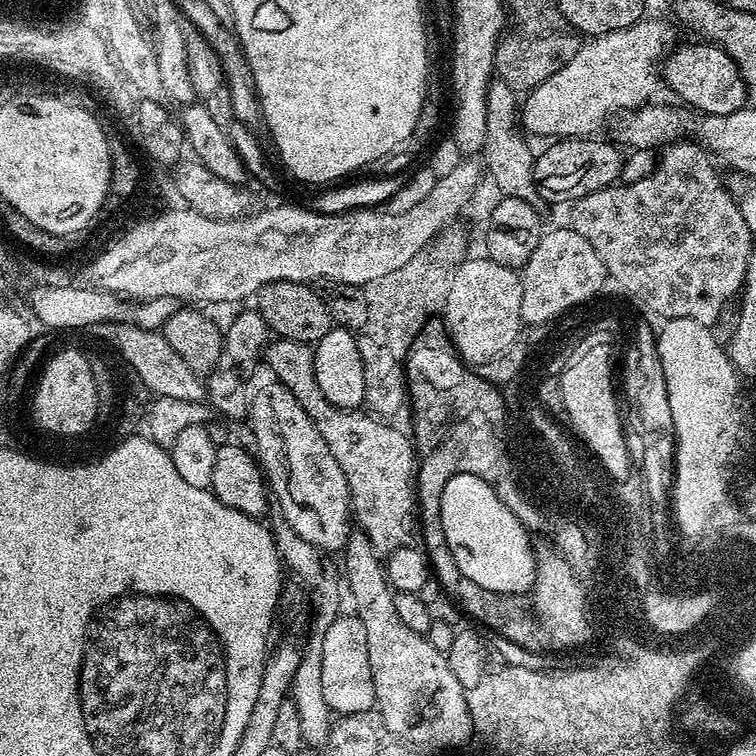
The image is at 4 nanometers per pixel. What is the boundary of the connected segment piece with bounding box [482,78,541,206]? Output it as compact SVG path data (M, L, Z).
M493 79L487 92L487 134L482 154L486 156L490 174L500 190L499 193L503 197L516 197L534 206L541 201L536 179L533 176L536 156L524 140L526 138L518 130L518 133L514 130L515 126L516 128L518 126L519 114L520 106L517 93L504 80Z

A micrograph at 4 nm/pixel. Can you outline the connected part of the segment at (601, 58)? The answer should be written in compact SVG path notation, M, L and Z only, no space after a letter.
M642 18L628 28L581 43L578 54L558 74L546 78L546 82L523 97L523 131L552 136L548 138L588 138L607 112L649 103L656 80L658 84L658 65L673 41L666 21L648 19Z

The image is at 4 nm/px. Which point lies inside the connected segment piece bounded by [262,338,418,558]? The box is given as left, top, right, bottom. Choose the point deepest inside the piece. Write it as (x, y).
(380, 462)

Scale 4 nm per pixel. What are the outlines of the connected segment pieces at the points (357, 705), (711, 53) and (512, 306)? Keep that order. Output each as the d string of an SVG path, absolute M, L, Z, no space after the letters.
M340 614L326 630L322 642L322 694L328 707L336 714L370 711L378 699L378 689L370 678L366 626L355 614Z
M696 43L700 44L684 44L681 48L673 47L667 53L662 64L663 83L665 80L674 95L681 96L690 107L697 108L697 113L705 116L734 114L734 110L745 107L748 104L748 91L730 54L723 52L719 44Z
M468 258L460 269L451 273L442 309L442 319L448 335L452 337L452 345L456 347L456 353L460 355L461 360L469 366L479 366L498 359L515 347L521 338L521 310L522 286L519 275L513 269L498 265L489 258L482 258L482 260Z

